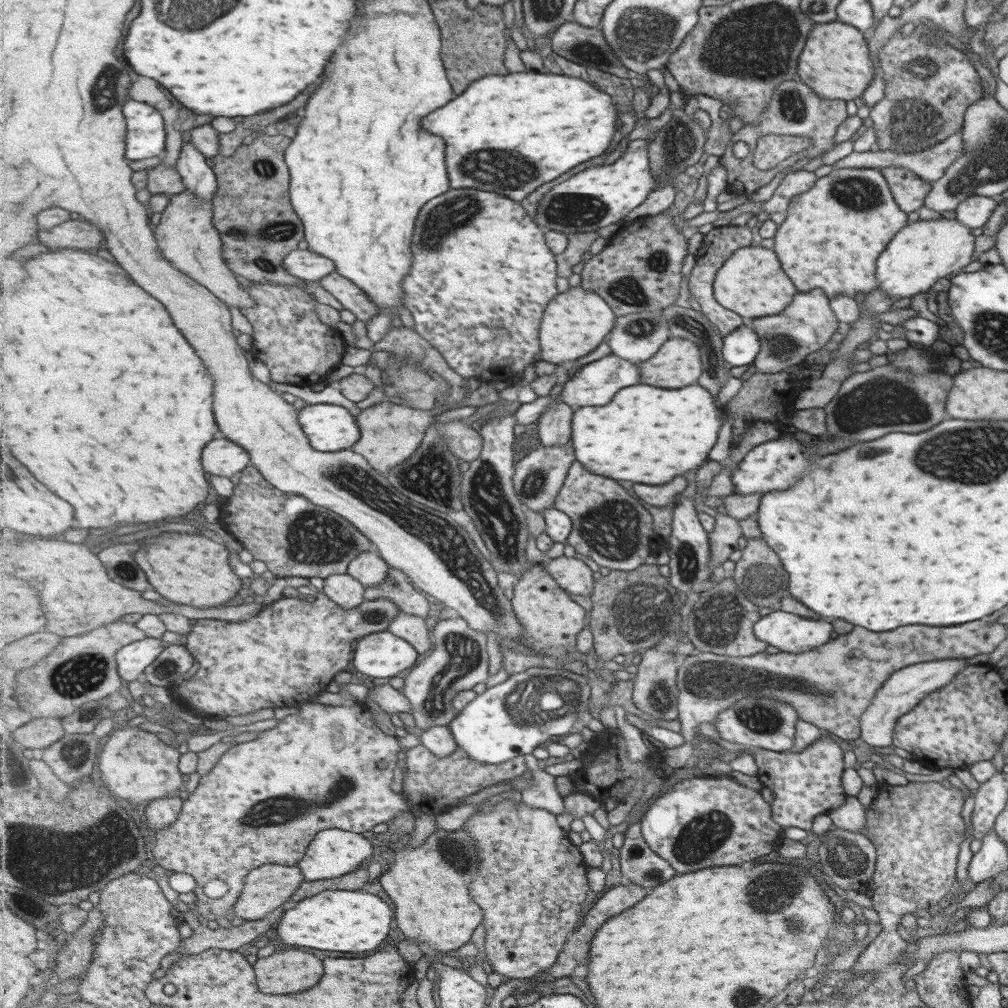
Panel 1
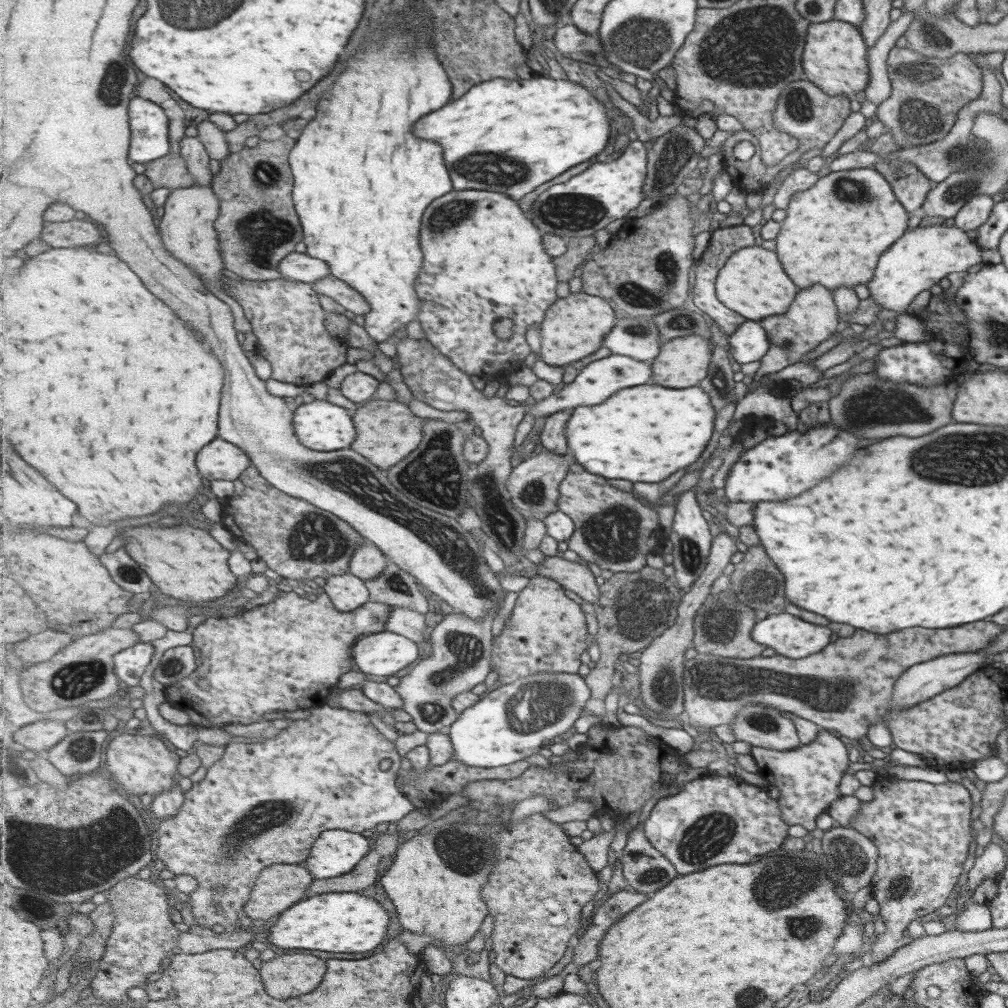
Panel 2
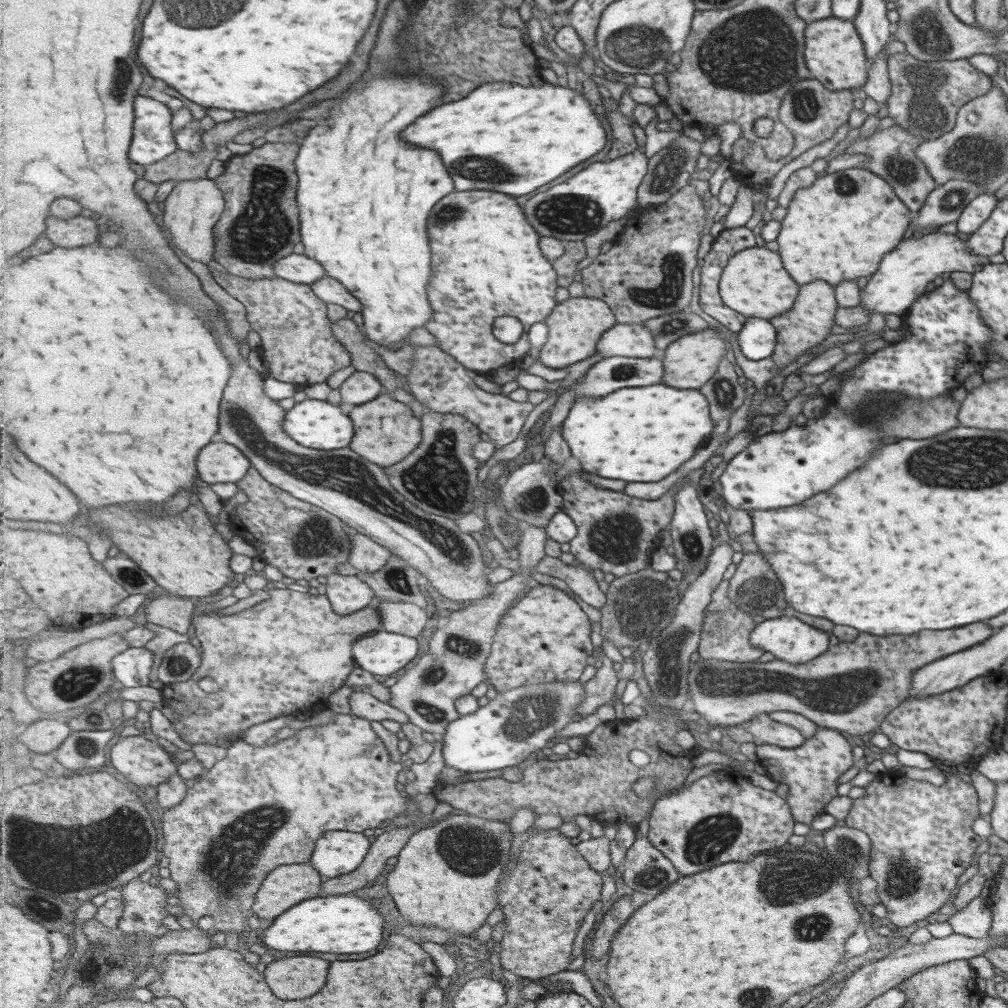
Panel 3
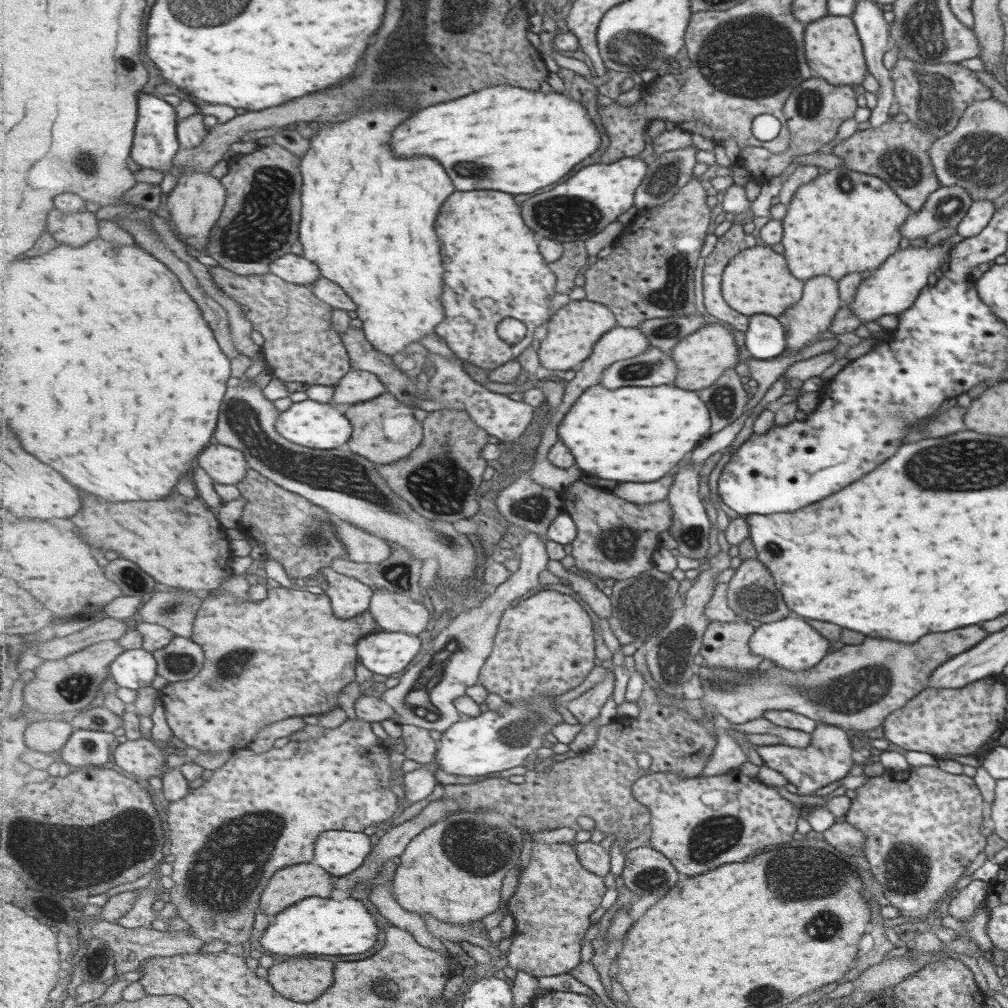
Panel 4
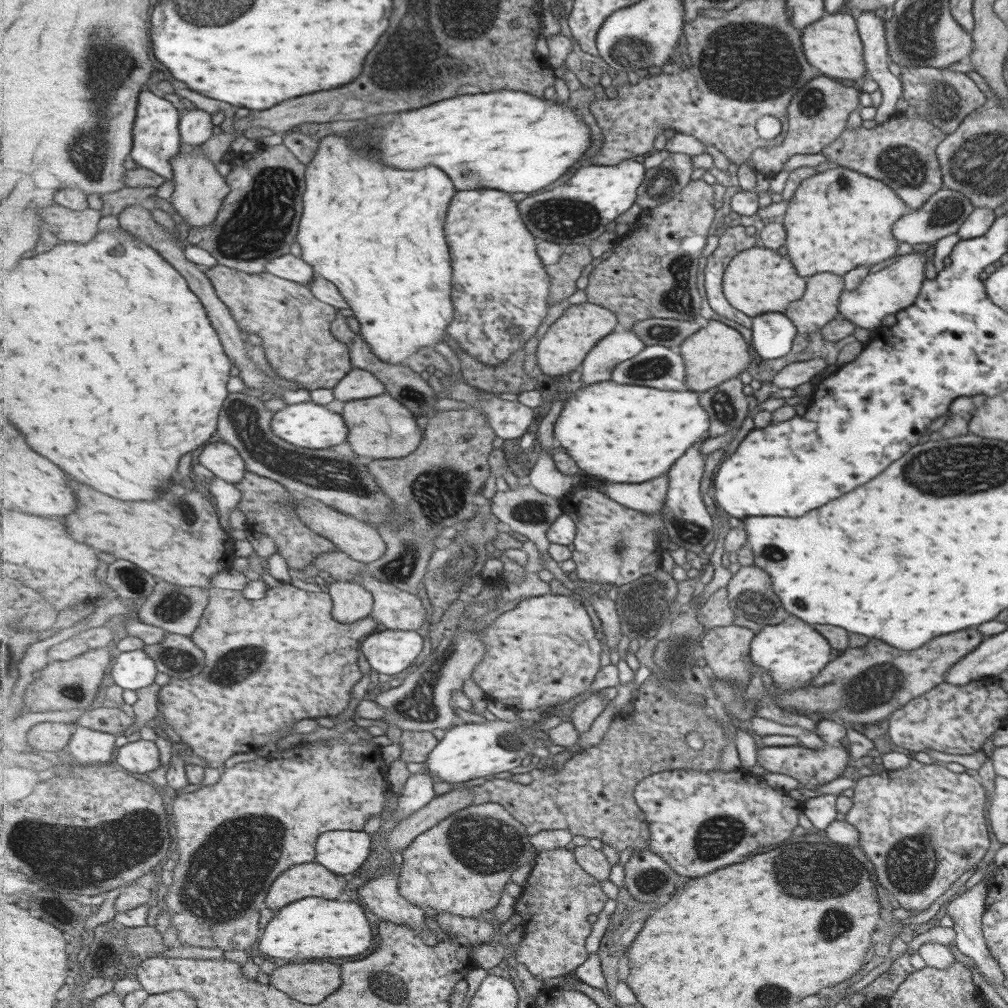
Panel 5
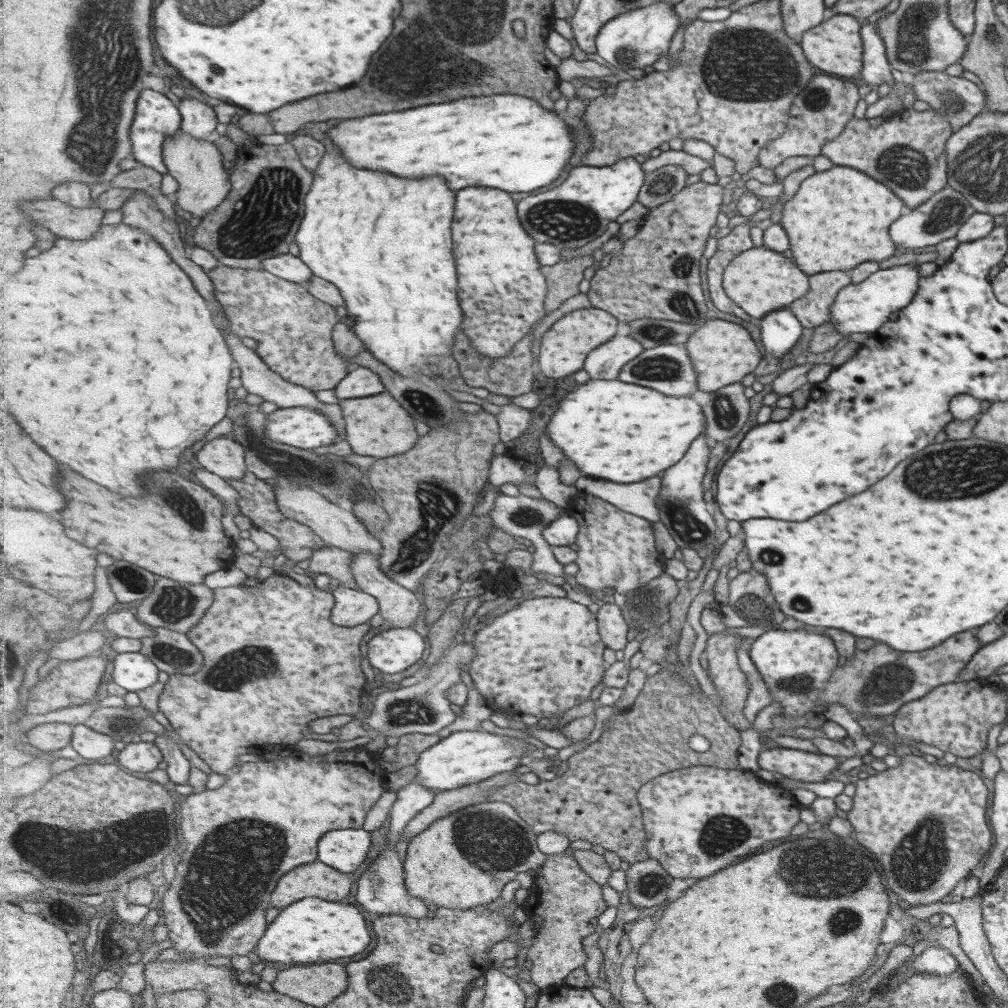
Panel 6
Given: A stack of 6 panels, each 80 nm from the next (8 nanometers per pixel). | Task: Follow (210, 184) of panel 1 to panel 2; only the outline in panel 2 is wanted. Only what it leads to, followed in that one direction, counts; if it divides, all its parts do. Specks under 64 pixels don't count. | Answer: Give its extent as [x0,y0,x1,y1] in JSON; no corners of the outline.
[181,136,213,185]

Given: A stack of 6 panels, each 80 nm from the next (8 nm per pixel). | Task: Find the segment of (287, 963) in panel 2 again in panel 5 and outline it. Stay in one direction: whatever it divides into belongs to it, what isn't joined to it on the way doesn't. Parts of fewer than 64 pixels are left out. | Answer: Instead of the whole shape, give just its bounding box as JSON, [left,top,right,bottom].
[271,962,343,1004]

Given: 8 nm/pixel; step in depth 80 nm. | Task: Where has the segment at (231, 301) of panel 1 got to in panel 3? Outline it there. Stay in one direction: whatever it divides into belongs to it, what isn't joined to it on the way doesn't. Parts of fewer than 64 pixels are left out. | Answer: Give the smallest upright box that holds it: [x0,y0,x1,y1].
[160,179,225,264]

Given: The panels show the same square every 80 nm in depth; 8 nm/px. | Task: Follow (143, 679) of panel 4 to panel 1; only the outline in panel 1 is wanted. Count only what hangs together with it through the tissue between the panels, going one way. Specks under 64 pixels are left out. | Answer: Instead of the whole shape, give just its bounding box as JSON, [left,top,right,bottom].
[117,638,171,682]

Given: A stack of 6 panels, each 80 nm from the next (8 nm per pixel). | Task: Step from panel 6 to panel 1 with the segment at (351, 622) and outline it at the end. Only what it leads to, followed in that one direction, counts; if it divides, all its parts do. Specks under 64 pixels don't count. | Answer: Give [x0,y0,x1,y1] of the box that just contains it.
[322,572,364,610]

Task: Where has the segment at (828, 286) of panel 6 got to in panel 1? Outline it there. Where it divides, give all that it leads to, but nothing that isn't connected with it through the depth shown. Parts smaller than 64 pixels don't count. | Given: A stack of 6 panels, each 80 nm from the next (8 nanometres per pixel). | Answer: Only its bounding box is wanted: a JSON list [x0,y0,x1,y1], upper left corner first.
[744,288,839,374]

